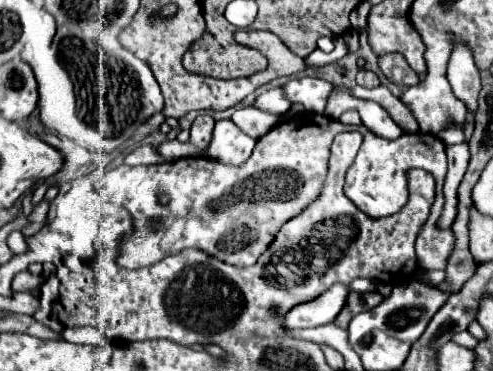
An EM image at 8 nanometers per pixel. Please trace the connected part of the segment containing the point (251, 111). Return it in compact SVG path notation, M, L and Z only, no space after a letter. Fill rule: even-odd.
M247 106L247 108L239 108L233 112L231 116L231 122L241 130L245 132L247 136L251 138L261 138L263 134L267 134L277 122L279 122L279 116L275 114L265 114L253 106Z

